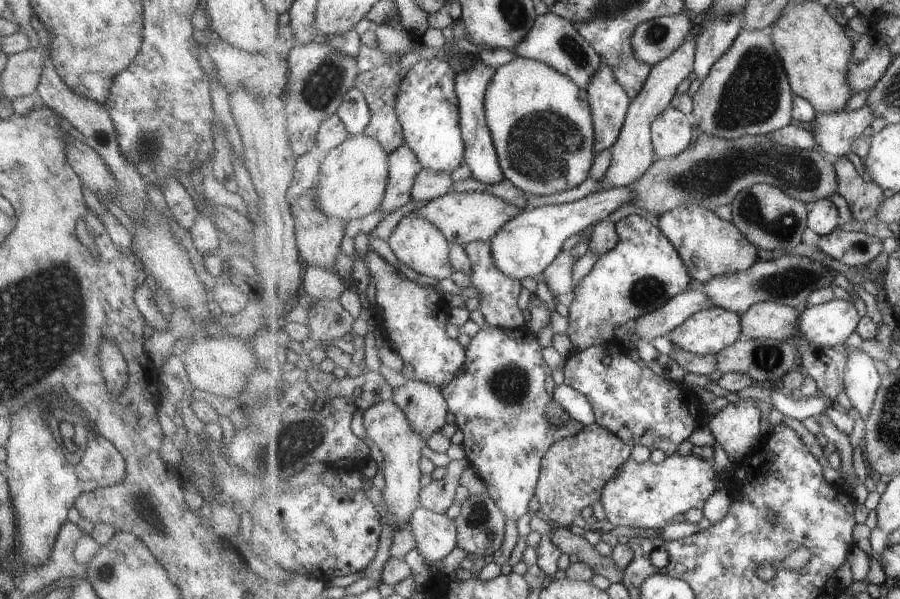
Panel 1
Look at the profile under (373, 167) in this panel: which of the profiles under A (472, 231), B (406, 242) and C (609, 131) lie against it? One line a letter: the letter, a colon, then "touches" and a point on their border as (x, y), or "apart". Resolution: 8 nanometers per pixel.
A: apart
B: apart
C: apart

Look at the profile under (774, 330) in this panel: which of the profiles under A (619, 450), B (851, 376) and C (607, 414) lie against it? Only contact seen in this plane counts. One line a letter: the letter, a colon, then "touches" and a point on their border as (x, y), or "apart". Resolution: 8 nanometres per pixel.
A: apart
B: apart
C: apart

